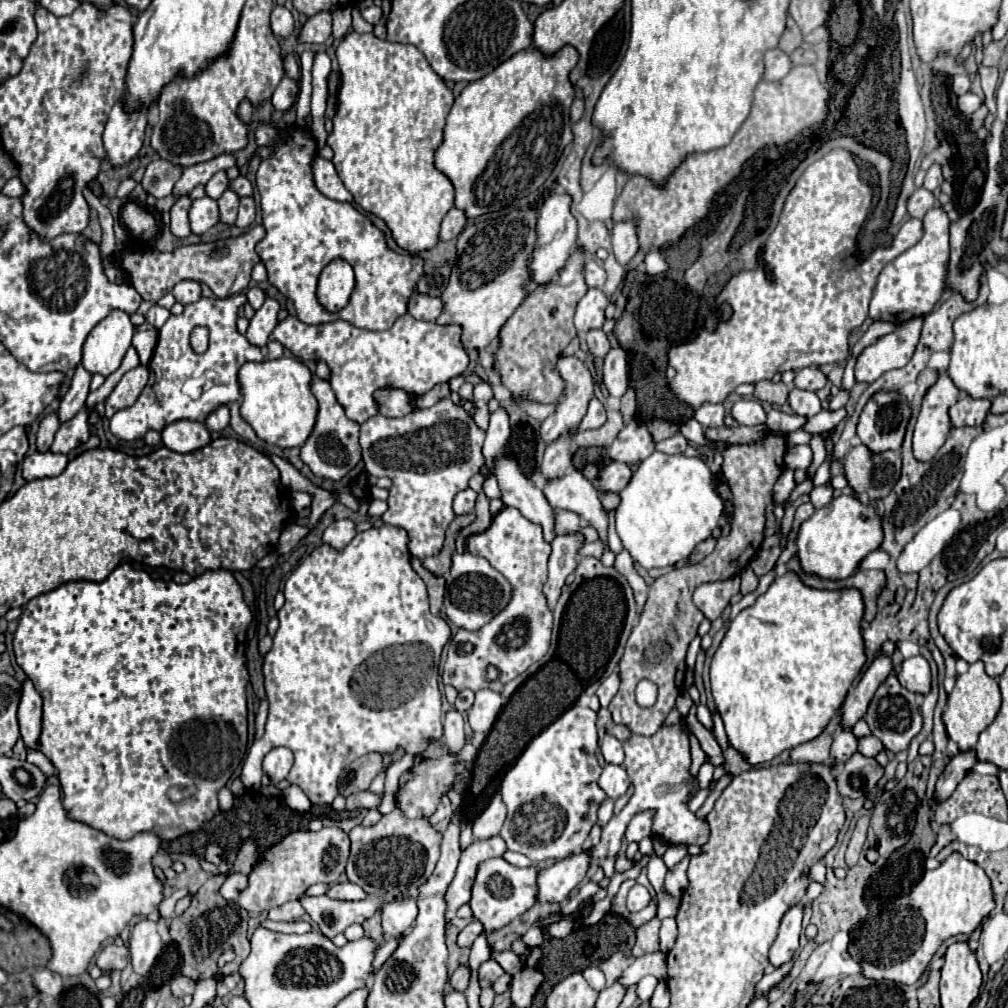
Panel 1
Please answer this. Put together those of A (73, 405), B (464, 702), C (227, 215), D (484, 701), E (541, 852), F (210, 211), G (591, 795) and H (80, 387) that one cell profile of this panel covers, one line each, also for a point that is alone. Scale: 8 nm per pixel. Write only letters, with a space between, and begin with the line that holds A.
A H
B
C
D
E G
F

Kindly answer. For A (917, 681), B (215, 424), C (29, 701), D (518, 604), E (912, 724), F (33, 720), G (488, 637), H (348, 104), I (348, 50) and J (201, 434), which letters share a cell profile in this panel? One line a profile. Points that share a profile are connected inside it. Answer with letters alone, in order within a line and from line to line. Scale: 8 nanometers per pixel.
A
B
C F
D G
E
H I
J

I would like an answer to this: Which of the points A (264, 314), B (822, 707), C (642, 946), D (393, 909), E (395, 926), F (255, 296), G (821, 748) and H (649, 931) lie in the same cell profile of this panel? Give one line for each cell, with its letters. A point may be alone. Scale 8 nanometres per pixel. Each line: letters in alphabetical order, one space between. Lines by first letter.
A
B
C H
D E
F
G

